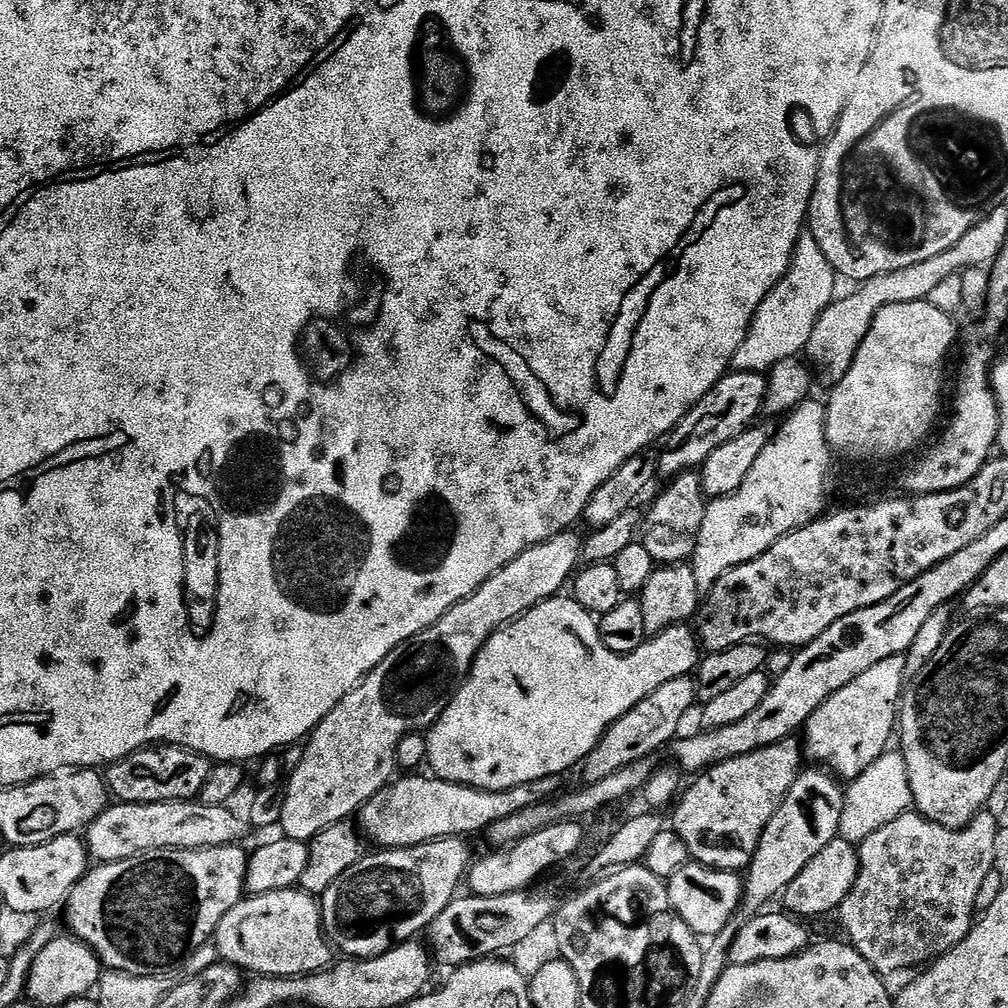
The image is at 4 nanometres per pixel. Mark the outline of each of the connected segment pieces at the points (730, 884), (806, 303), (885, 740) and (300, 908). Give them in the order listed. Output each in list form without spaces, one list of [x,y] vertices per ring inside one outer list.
[[[689,862],[666,881],[672,911],[677,912],[690,926],[690,930],[701,938],[713,938],[737,915],[741,907],[744,886],[735,872],[722,872],[699,862]]]
[[[801,234],[788,273],[776,283],[772,293],[756,311],[756,316],[752,319],[755,331],[748,335],[742,346],[738,346],[732,359],[732,368],[737,372],[757,371],[756,344],[760,347],[761,358],[768,366],[775,364],[777,360],[790,360],[803,353],[819,316],[837,295],[836,280],[838,281],[838,273],[830,266],[826,254],[822,254],[822,246],[818,246],[811,234]]]
[[[904,656],[882,658],[878,666],[870,666],[866,674],[854,678],[838,690],[814,714],[802,729],[802,752],[812,760],[821,760],[825,769],[831,770],[841,781],[856,780],[883,752],[889,751],[898,728],[898,705],[906,681]]]
[[[299,887],[238,901],[234,910],[218,922],[214,947],[223,963],[256,976],[309,976],[329,967],[334,960],[334,949],[324,934],[317,897]]]

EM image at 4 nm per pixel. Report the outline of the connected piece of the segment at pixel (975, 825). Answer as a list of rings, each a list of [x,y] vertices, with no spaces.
[[[909,810],[894,818],[894,822],[882,826],[882,830],[874,830],[870,838],[858,845],[858,878],[850,894],[846,894],[840,904],[838,917],[840,916],[840,924],[844,927],[843,935],[881,976],[918,964],[927,966],[937,956],[946,955],[966,938],[966,934],[970,934],[978,916],[976,903],[980,900],[980,891],[983,890],[988,875],[993,875],[995,866],[994,840],[1001,826],[997,817],[990,813],[988,810],[978,813],[965,828],[947,828],[938,822],[927,820],[915,810]]]

